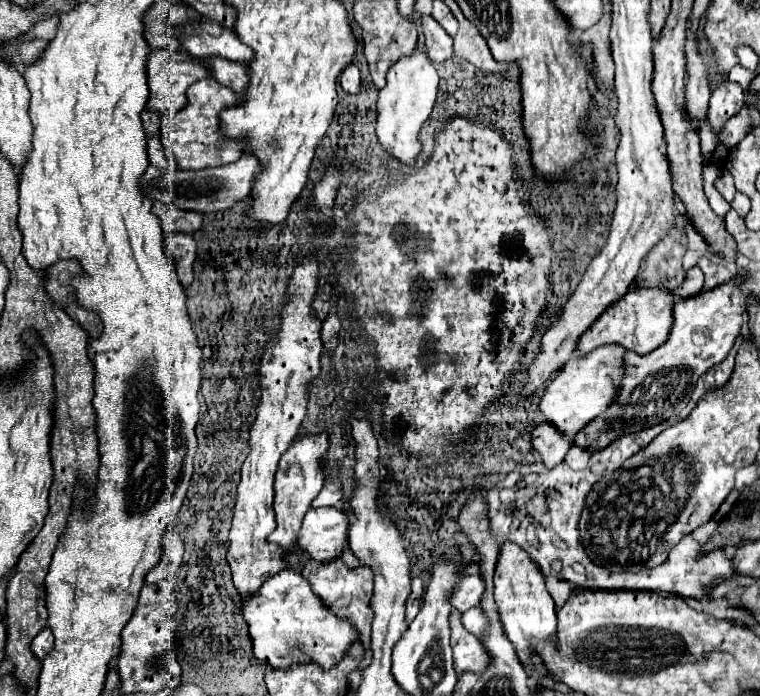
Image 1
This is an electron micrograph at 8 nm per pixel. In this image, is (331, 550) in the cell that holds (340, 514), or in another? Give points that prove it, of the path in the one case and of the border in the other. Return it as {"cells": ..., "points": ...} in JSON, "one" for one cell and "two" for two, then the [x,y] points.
{"cells":"one","points":[[337,542]]}

